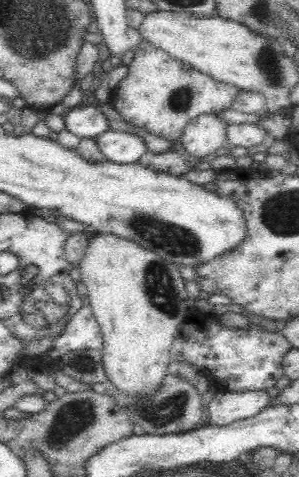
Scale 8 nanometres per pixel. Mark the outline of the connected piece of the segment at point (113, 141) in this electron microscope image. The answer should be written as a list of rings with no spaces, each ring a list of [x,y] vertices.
[[[110,129],[97,139],[104,158],[116,163],[138,162],[140,157],[144,157],[150,151],[148,141],[136,131],[114,131],[114,129]]]

